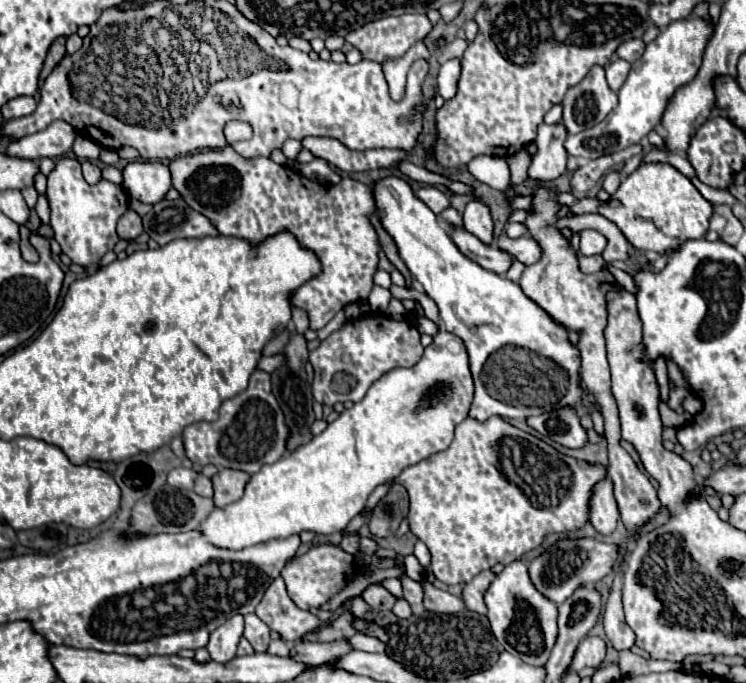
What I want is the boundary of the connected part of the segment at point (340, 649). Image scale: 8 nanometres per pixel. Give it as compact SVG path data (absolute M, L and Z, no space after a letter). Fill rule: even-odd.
M348 638L334 642L298 642L292 646L290 656L294 656L294 660L306 660L306 664L324 664L326 660L334 660L352 650L354 646Z

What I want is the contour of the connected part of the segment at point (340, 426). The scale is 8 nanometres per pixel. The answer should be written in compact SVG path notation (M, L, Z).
M442 330L434 336L434 342L424 350L422 360L416 366L388 372L382 380L372 384L362 402L354 404L350 410L344 410L322 434L288 452L276 464L262 466L258 474L250 476L244 496L234 504L214 508L198 526L198 532L216 548L226 550L242 550L268 540L290 538L304 530L324 536L342 532L348 522L362 512L366 498L378 484L396 478L406 466L450 446L456 424L468 416L472 394L474 386L468 370L466 348L462 348L462 340Z

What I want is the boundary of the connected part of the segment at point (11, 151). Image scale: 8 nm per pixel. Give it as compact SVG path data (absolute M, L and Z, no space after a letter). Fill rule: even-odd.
M58 120L44 128L42 132L24 136L22 140L14 140L8 144L6 154L14 158L40 160L40 158L60 158L70 152L72 142L76 138L74 128L70 124Z

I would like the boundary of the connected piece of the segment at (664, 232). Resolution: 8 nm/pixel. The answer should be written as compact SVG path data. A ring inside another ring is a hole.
M648 162L638 166L630 176L622 180L618 192L604 204L596 206L596 200L582 200L580 196L574 196L570 192L554 194L554 200L562 206L568 206L572 214L598 212L606 216L622 230L622 234L634 248L658 254L664 254L668 252L668 248L676 248L686 240L704 238L712 216L712 204L682 172L664 162Z

